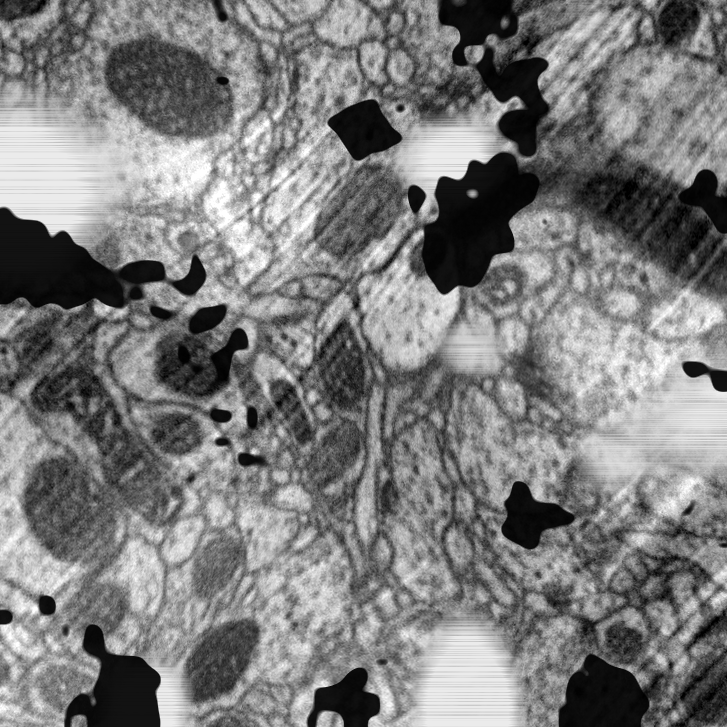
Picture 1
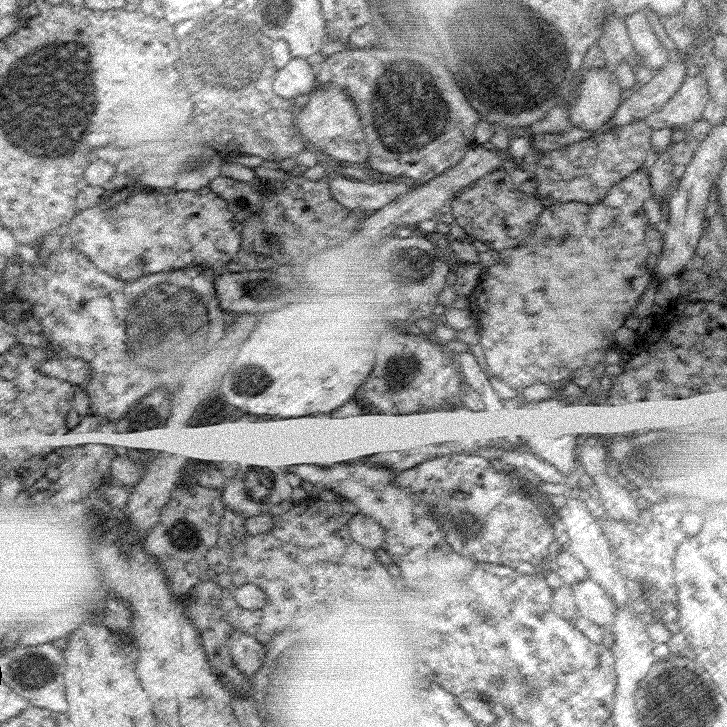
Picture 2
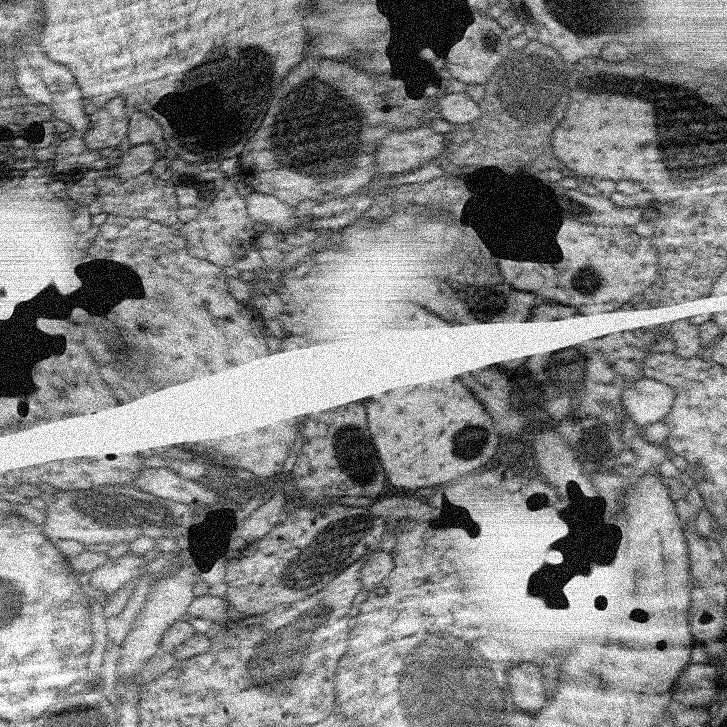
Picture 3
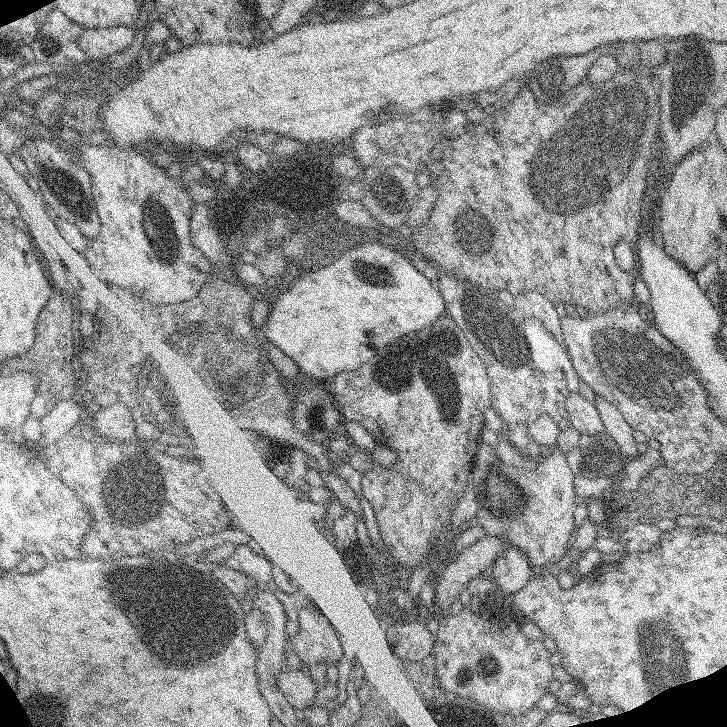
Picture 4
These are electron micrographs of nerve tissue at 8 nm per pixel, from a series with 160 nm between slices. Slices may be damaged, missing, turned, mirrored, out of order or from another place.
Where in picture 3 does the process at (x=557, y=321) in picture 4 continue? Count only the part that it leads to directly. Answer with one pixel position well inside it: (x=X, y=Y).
(x=378, y=566)

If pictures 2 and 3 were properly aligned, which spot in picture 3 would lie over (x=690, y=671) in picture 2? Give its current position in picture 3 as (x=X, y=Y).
(x=68, y=704)

